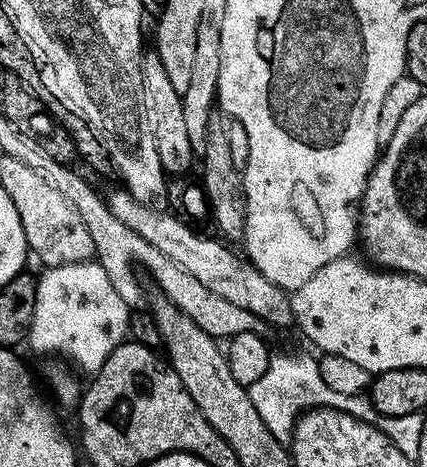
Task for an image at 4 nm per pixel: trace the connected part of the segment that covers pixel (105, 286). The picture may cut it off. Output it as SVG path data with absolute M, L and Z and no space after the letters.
M91 260L86 262L66 262L64 266L50 266L43 271L44 275L39 275L36 283L36 303L34 304L34 316L32 329L29 331L26 342L27 345L32 345L34 349L42 354L61 354L64 358L69 358L73 362L73 367L81 366L87 372L95 372L102 368L102 364L110 356L110 352L114 352L114 348L125 341L128 334L128 319L130 317L130 308L122 300L122 296L118 296L117 290L114 289L114 284L110 284L110 276L106 276L106 268L102 268L100 263Z

